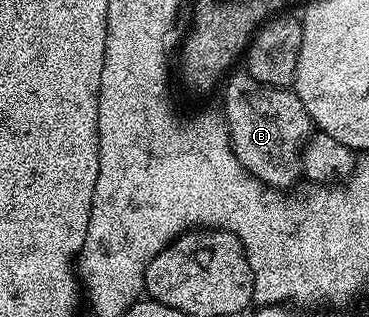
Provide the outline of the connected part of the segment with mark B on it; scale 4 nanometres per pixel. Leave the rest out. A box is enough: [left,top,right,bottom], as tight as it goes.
[221,70,313,190]

